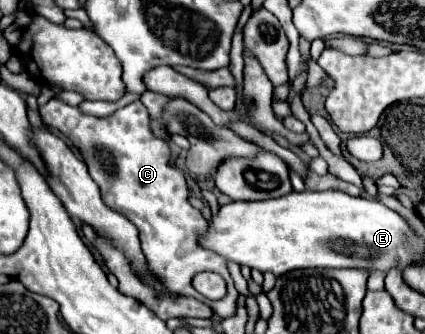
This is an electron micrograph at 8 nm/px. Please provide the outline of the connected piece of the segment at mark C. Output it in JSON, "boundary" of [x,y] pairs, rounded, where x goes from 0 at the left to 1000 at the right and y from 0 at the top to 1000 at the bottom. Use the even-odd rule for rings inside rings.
{"boundary":[[[122,293],[104,317],[94,317],[94,347],[108,377],[141,389],[184,443],[212,509],[216,539],[240,575],[245,611],[292,641],[325,683],[334,754],[344,766],[348,802],[367,820],[367,832],[409,880],[447,886],[489,910],[513,952],[555,940],[560,868],[551,862],[532,778],[466,737],[461,713],[489,683],[489,665],[461,623],[447,617],[447,575],[438,563],[433,521],[395,491],[395,425],[358,401],[353,353],[339,311],[311,305],[249,353],[226,353],[193,341],[184,323],[160,317],[136,293]],[[466,814],[518,820],[532,838],[536,886],[504,904],[461,874],[452,856],[452,832]]]}

